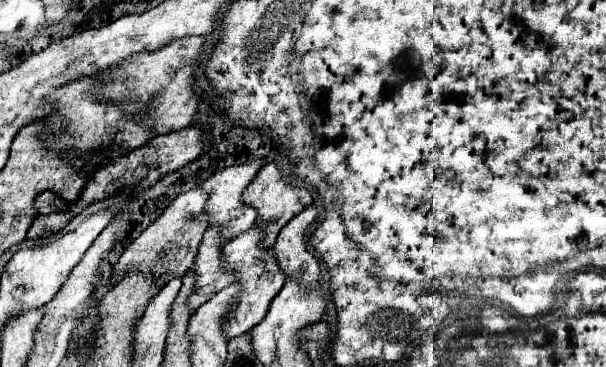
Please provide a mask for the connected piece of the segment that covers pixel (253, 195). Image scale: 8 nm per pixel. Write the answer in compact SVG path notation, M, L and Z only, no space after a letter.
M266 163L258 175L254 175L254 181L250 183L250 187L246 187L246 191L242 193L242 203L246 203L246 207L254 207L258 211L258 219L256 225L266 233L266 237L262 239L262 249L268 249L274 245L280 229L294 217L298 215L302 209L306 209L308 205L312 205L312 195L308 189L304 187L296 187L292 183L288 183L286 179L280 179L280 167L276 163Z

